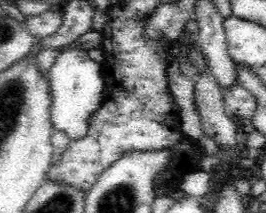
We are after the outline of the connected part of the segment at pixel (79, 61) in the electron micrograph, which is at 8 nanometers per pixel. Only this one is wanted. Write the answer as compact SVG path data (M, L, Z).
M70 48L58 53L54 65L47 73L51 95L51 122L53 127L64 131L70 139L80 139L88 133L88 119L100 107L104 95L104 78L101 62L90 58L88 51Z

